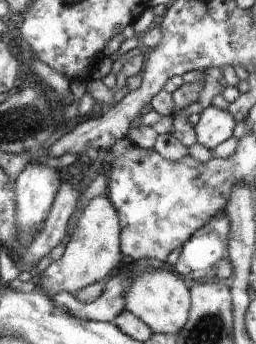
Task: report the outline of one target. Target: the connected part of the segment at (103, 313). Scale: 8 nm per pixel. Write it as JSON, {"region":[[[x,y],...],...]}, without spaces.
{"region":[[[123,271],[111,275],[104,284],[104,291],[96,301],[82,303],[71,293],[57,293],[54,297],[55,306],[64,313],[84,321],[113,323],[116,316],[125,309],[125,289],[127,282]]]}

